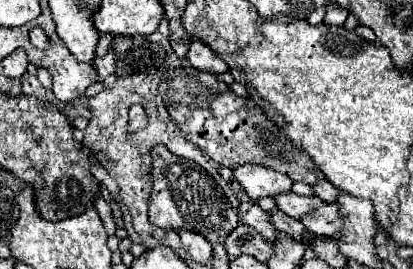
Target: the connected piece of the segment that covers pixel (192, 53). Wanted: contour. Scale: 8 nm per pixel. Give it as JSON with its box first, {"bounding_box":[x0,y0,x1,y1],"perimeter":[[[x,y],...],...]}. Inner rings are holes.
{"bounding_box":[186,40,228,74],"perimeter":[[[198,40],[190,42],[190,50],[186,54],[186,60],[190,62],[190,66],[194,66],[196,70],[202,70],[202,72],[210,72],[210,74],[228,72],[228,66],[224,64],[224,60],[214,56],[214,52]]]}

